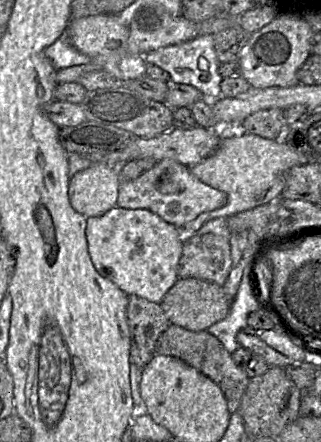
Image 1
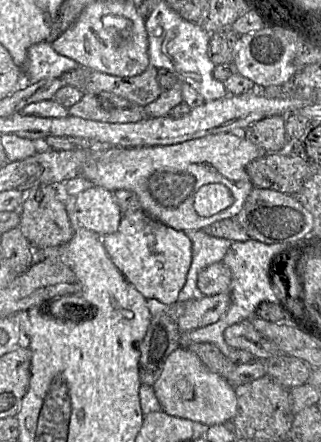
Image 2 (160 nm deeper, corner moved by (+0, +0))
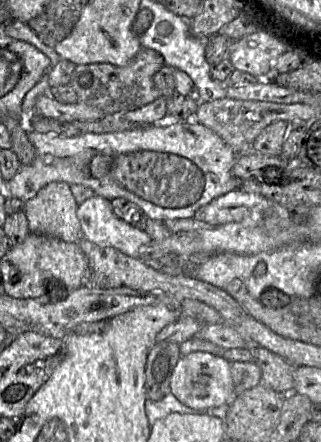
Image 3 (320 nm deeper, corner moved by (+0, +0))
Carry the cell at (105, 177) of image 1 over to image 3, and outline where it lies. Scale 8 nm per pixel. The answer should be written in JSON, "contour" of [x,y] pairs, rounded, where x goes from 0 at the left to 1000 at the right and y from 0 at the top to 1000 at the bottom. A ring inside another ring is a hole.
{"contour":[[[302,441],[243,466],[240,493],[268,543],[305,554],[352,559],[408,584],[442,584],[442,566],[470,548],[467,536],[445,520],[364,493],[343,455]]]}

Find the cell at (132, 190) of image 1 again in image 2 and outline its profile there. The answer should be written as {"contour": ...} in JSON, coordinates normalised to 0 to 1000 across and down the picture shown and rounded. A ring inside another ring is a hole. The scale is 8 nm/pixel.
{"contour":[[[688,414],[626,421],[604,443],[601,468],[626,491],[654,491],[717,468],[729,448],[713,425]]]}

